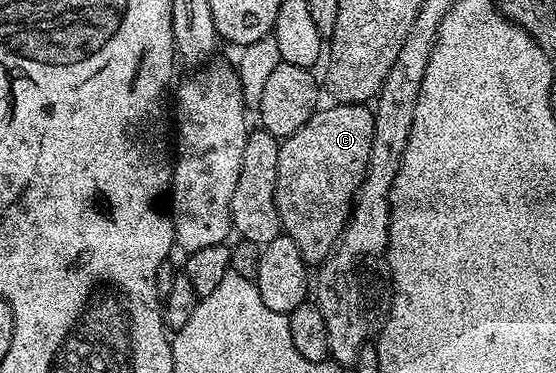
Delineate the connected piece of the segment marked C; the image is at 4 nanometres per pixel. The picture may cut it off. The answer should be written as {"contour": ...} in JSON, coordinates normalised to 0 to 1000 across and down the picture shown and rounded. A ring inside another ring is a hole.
{"contour":[[[603,273],[601,287],[581,284],[563,314],[547,324],[532,357],[505,375],[500,389],[504,442],[496,464],[496,560],[507,595],[507,617],[540,668],[543,694],[554,710],[577,710],[615,633],[622,595],[629,590],[629,560],[637,550],[637,520],[658,472],[662,410],[669,399],[673,300],[655,276]]]}

